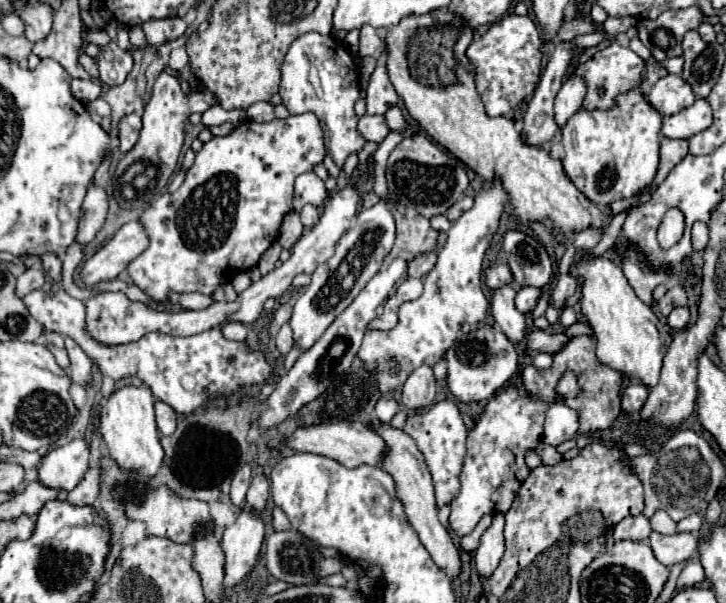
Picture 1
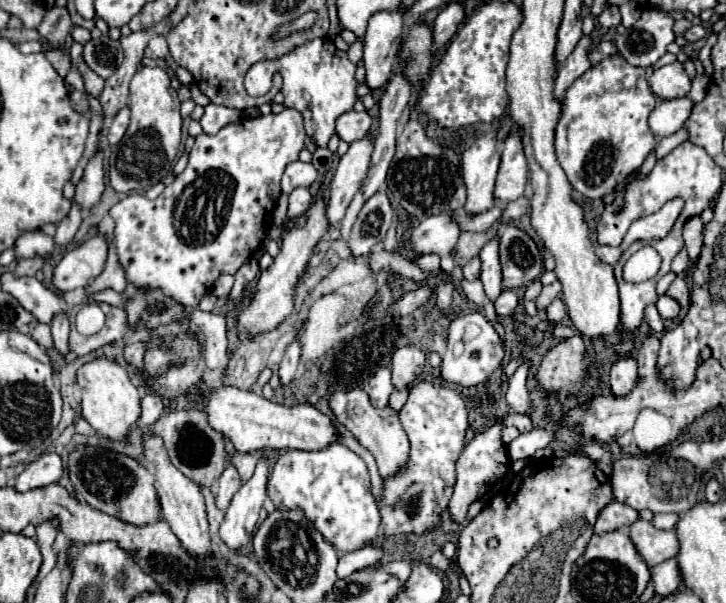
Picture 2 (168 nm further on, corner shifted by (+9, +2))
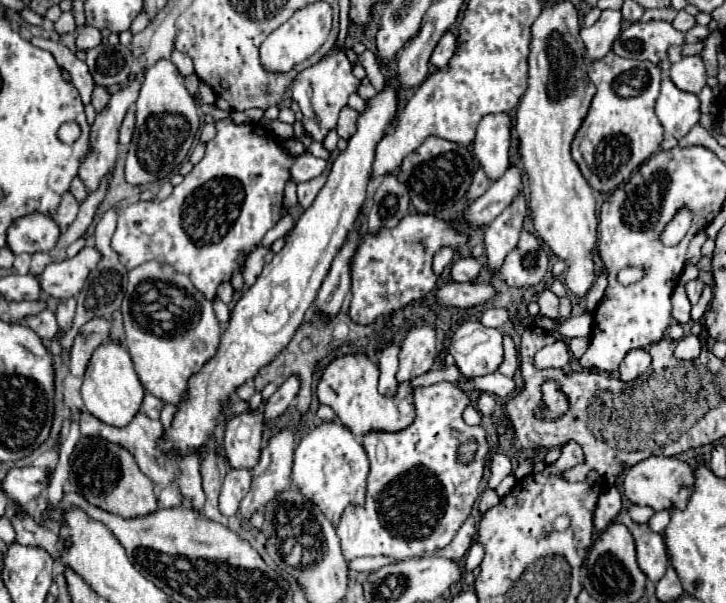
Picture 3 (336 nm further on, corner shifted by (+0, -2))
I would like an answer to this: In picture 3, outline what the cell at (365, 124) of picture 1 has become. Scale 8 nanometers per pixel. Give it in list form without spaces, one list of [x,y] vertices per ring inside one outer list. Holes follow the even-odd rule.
[[[345,106],[341,112],[339,112],[339,122],[337,122],[337,134],[345,140],[349,140],[349,136],[355,132],[355,124],[357,124],[357,112],[349,106]]]

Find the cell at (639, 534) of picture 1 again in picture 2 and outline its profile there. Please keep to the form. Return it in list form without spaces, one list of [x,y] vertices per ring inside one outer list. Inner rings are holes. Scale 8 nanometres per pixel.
[[[612,502],[600,512],[596,526],[594,526],[594,532],[596,534],[612,532],[612,530],[628,532],[628,526],[632,526],[632,522],[636,522],[638,518],[640,518],[638,512],[632,510],[630,506],[624,506],[620,502]]]

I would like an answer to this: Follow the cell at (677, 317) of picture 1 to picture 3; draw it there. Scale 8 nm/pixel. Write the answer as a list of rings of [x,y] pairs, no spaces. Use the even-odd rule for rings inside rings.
[[[679,284],[671,296],[671,302],[673,302],[673,318],[679,322],[679,324],[687,324],[691,318],[689,318],[689,312],[691,312],[691,302],[685,294],[685,286]]]

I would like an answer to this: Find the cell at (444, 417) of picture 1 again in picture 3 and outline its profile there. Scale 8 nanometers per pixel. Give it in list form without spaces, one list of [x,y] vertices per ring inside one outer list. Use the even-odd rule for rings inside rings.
[[[439,382],[427,388],[415,388],[415,420],[399,432],[371,430],[363,434],[363,448],[369,458],[367,494],[363,506],[347,506],[345,514],[337,522],[337,536],[341,538],[341,550],[347,560],[357,556],[387,556],[393,562],[403,562],[415,556],[423,556],[449,546],[461,524],[469,518],[471,508],[479,496],[479,484],[487,466],[489,444],[481,426],[467,426],[461,418],[469,398],[451,382]],[[469,438],[479,442],[479,452],[471,464],[457,462],[457,446]]]

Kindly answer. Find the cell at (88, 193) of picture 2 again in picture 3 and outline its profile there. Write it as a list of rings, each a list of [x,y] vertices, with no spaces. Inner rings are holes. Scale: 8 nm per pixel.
[[[145,70],[137,72],[137,74],[133,76],[133,80],[131,80],[125,88],[121,88],[121,90],[115,92],[115,94],[111,94],[107,106],[103,108],[103,112],[97,114],[97,118],[95,118],[95,122],[93,122],[93,126],[91,126],[89,154],[85,154],[85,158],[81,160],[81,170],[79,170],[81,182],[83,182],[91,192],[97,190],[101,178],[113,168],[113,164],[115,164],[115,160],[117,160],[117,134],[119,134],[119,126],[121,126],[121,122],[123,122],[123,118],[125,118],[127,108],[129,108],[129,106],[137,100],[137,96],[139,96],[139,88],[141,88],[143,76],[145,76]]]

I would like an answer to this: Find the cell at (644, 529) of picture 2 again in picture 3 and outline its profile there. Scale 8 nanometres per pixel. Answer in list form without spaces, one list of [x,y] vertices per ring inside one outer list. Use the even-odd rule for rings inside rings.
[[[623,514],[623,524],[631,530],[635,538],[639,568],[651,582],[659,582],[669,566],[663,536],[651,532],[647,524],[635,524],[627,514]]]

